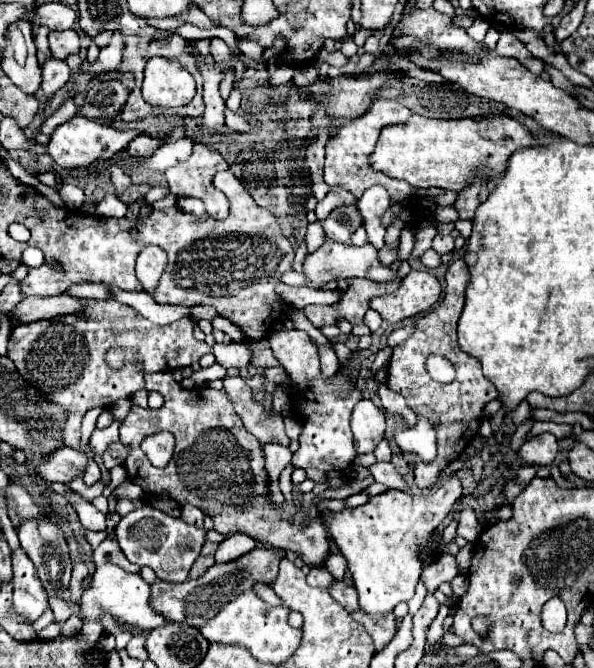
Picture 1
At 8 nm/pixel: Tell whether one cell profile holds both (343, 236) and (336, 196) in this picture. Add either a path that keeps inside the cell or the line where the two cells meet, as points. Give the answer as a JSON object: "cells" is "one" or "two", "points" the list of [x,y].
{"cells":"two","points":[[321,220],[324,220],[337,206],[342,206],[343,204],[356,205]]}

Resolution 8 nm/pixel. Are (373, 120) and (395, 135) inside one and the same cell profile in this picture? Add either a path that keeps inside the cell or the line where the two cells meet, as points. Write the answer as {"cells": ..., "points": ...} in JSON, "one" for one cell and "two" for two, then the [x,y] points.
{"cells":"two","points":[[412,113],[406,122],[388,125],[381,130],[375,149],[368,159],[373,170],[383,172],[389,178],[408,182],[414,187]]}

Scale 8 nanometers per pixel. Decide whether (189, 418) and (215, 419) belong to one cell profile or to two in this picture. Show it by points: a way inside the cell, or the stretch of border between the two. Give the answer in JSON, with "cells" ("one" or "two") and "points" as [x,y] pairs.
{"cells":"one","points":[[205,409]]}

